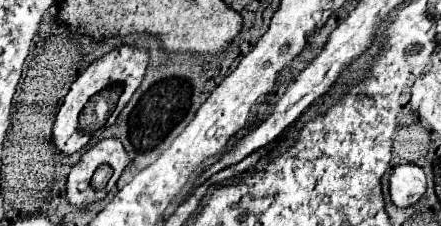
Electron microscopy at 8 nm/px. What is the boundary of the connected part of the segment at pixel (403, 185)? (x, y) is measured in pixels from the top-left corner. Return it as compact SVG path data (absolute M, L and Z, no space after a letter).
M415 163L397 165L389 175L389 195L393 205L409 207L425 193L425 173Z

